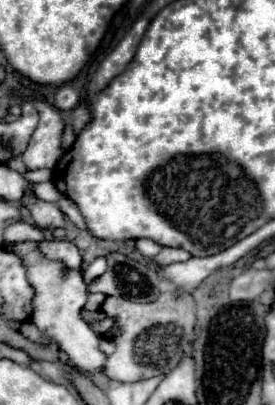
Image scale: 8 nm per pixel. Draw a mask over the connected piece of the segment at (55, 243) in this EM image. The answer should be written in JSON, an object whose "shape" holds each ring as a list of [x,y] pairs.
{"shape":[[[52,239],[52,241],[40,241],[38,249],[40,249],[40,253],[44,253],[44,257],[60,261],[68,269],[82,271],[82,255],[74,243],[62,241],[62,239]]]}

